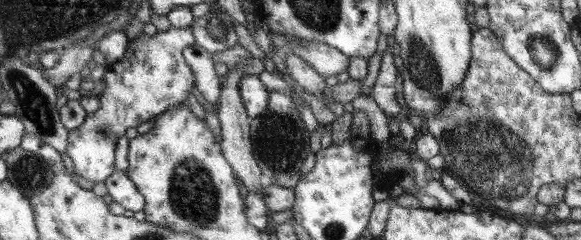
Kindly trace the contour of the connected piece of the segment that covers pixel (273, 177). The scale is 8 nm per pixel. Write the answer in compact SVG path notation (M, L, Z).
M271 92L267 107L257 117L250 118L250 139L255 161L261 168L266 182L294 188L301 177L301 167L303 167L303 163L305 163L305 159L310 152L310 133L305 128L304 121L299 115L298 106L292 98L280 92Z

